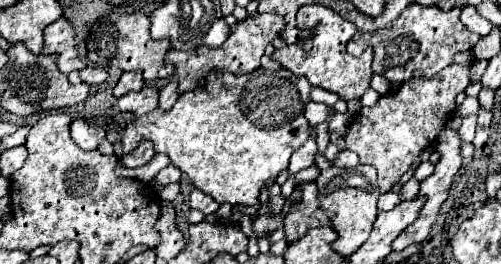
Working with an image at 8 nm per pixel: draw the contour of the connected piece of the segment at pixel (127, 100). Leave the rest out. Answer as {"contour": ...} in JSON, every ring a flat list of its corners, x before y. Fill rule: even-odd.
{"contour":[[143,88,139,92,129,92,117,100,117,104,111,106,111,114,115,112,133,112,135,116,143,116,151,110,155,110,159,98,159,90,155,88]]}

